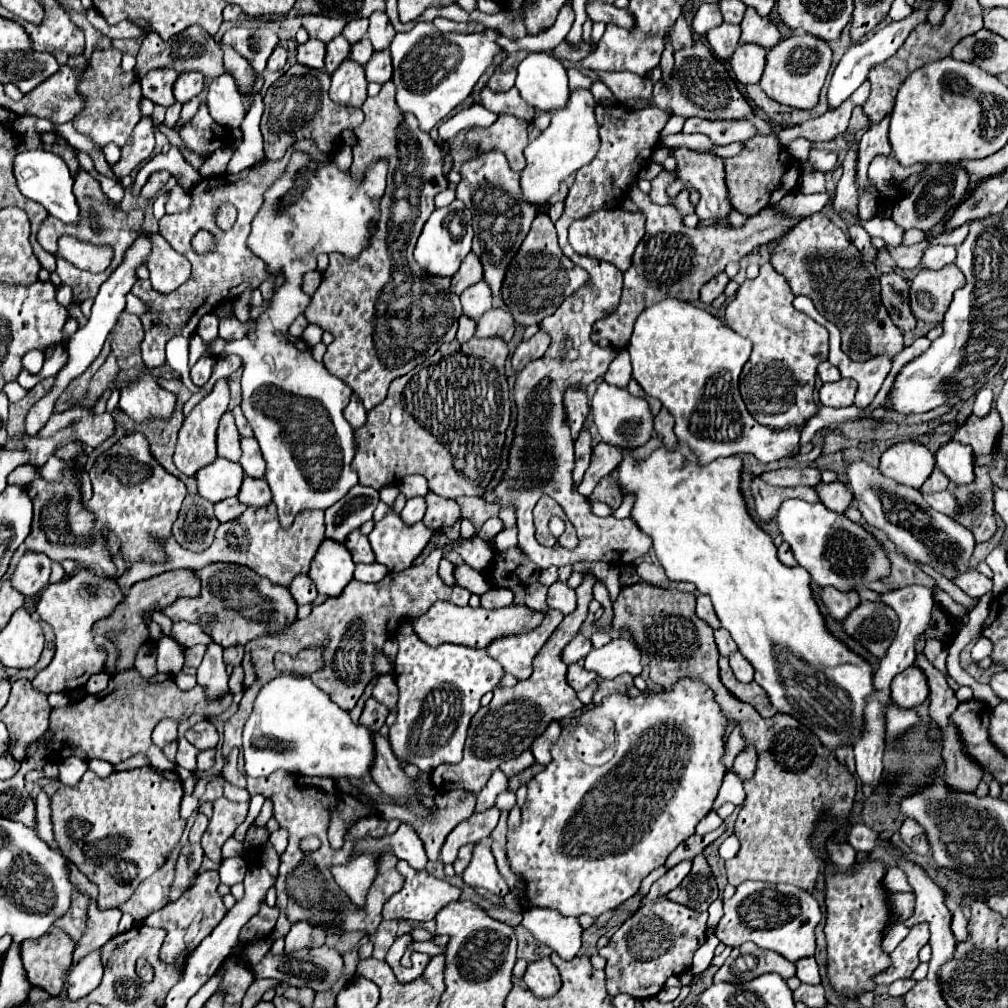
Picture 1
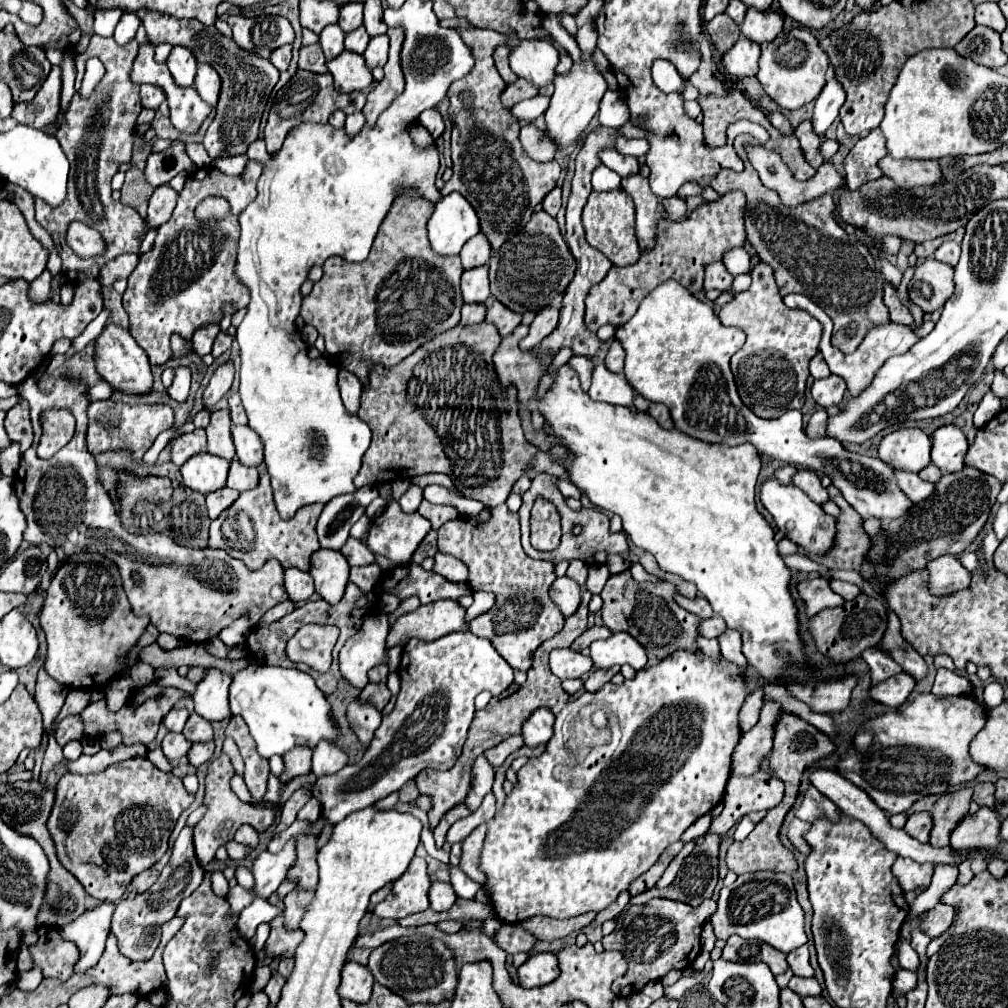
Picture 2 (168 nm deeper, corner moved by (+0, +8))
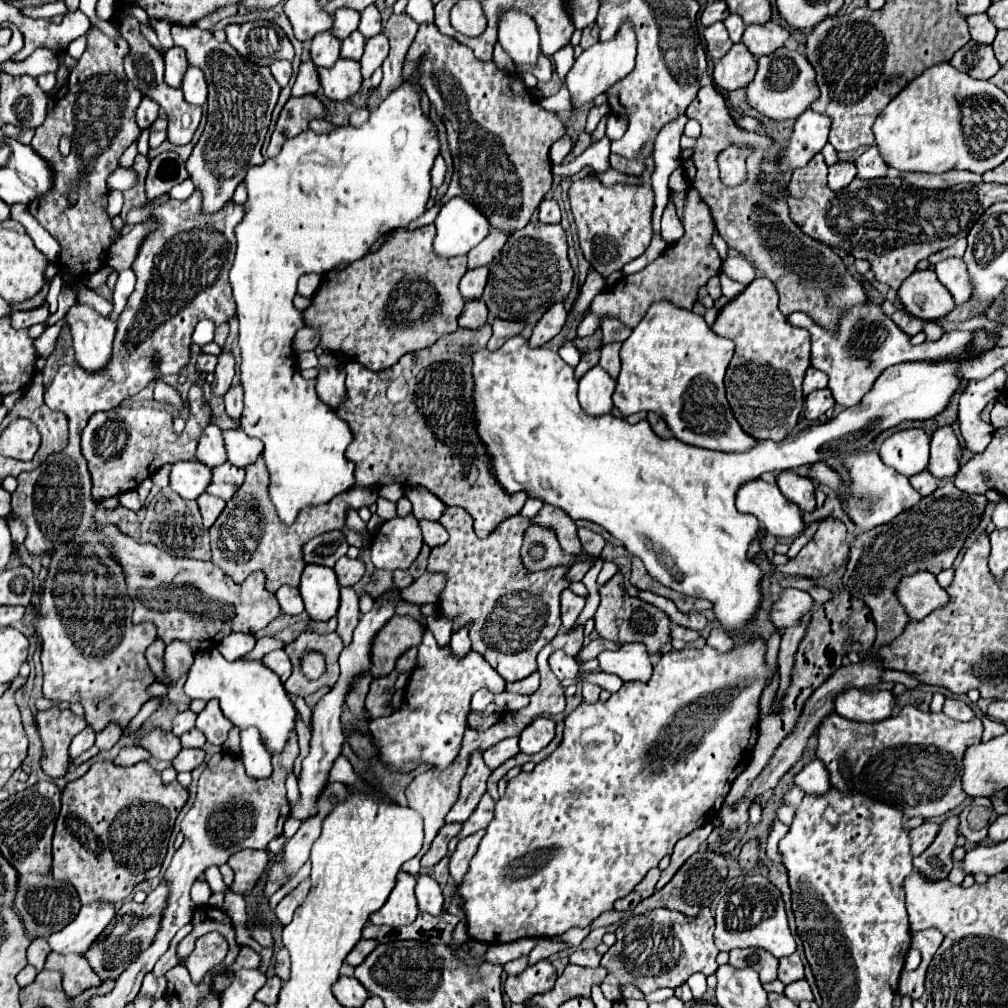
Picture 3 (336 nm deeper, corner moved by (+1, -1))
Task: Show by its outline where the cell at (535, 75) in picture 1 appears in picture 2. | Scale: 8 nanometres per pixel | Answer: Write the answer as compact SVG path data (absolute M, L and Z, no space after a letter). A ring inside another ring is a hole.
M522 41L510 51L510 69L538 89L554 83L558 49L550 41Z

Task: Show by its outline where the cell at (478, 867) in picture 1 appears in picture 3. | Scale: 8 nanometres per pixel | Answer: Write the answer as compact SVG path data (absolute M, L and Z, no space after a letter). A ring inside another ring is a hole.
M479 830L479 832L475 832L473 836L463 838L463 840L457 844L455 852L449 856L449 870L451 870L451 876L453 876L455 884L461 884L461 880L463 880L467 868L469 868L469 862L471 862L471 858L473 858L473 854L477 852L477 846L479 846L483 834L485 834L485 830Z

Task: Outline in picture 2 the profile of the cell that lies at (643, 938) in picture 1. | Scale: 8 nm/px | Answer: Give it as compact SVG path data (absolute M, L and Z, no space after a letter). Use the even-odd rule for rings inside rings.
M650 899L644 905L630 905L616 919L616 929L602 939L606 951L620 951L628 961L628 973L612 983L618 997L642 991L646 983L662 979L670 969L686 969L702 951L700 933L708 915L716 911L716 901L706 899L700 907L690 907L670 899Z

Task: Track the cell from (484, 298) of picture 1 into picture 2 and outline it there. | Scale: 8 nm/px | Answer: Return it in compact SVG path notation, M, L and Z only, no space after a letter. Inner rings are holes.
M486 265L462 273L462 295L466 303L486 303L486 299L490 297Z

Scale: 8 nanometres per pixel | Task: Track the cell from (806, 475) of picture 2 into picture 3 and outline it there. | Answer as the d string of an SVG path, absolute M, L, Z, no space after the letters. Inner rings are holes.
M785 470L777 474L777 486L781 494L797 504L803 512L811 512L815 506L815 496L813 496L813 482L805 476L795 474L793 470Z

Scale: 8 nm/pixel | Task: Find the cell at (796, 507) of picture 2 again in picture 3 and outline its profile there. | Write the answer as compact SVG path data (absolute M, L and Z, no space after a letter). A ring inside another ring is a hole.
M761 478L745 482L737 490L735 506L739 512L753 514L769 534L779 538L795 538L805 528L799 506L789 502L775 484L767 484Z

